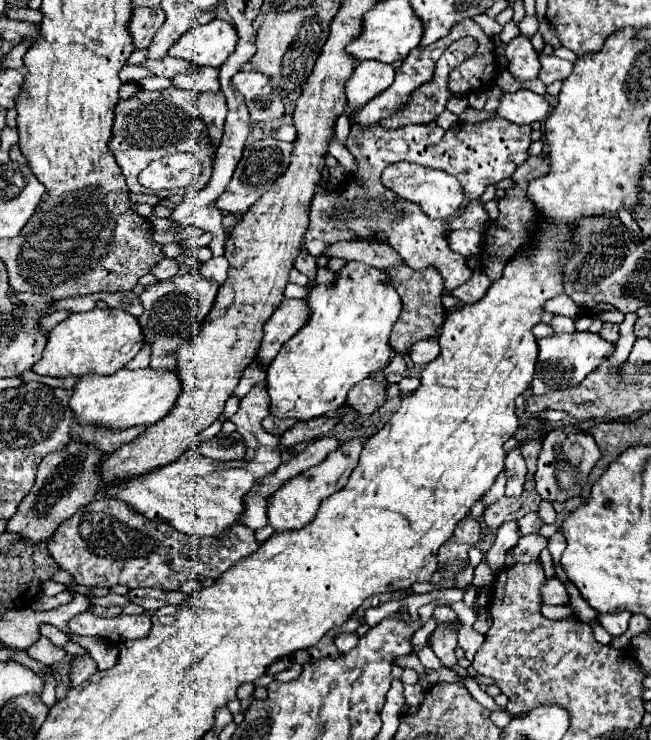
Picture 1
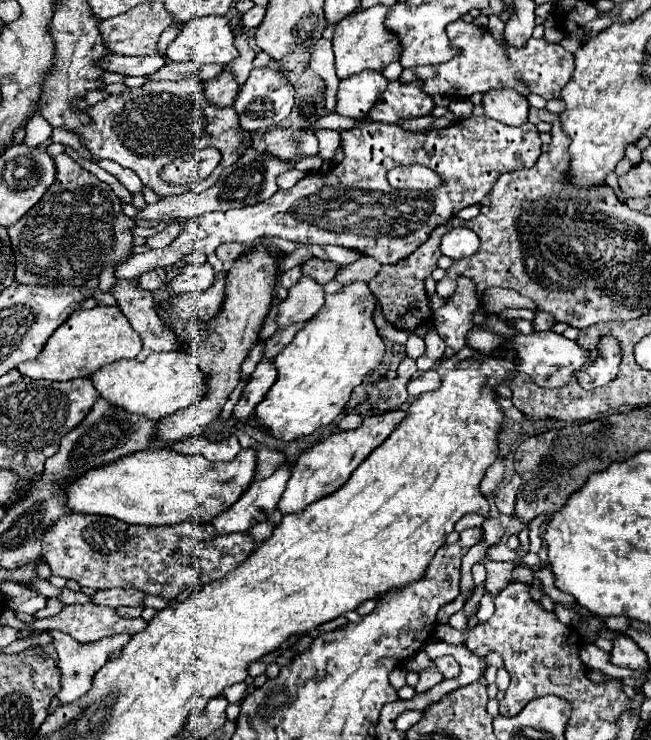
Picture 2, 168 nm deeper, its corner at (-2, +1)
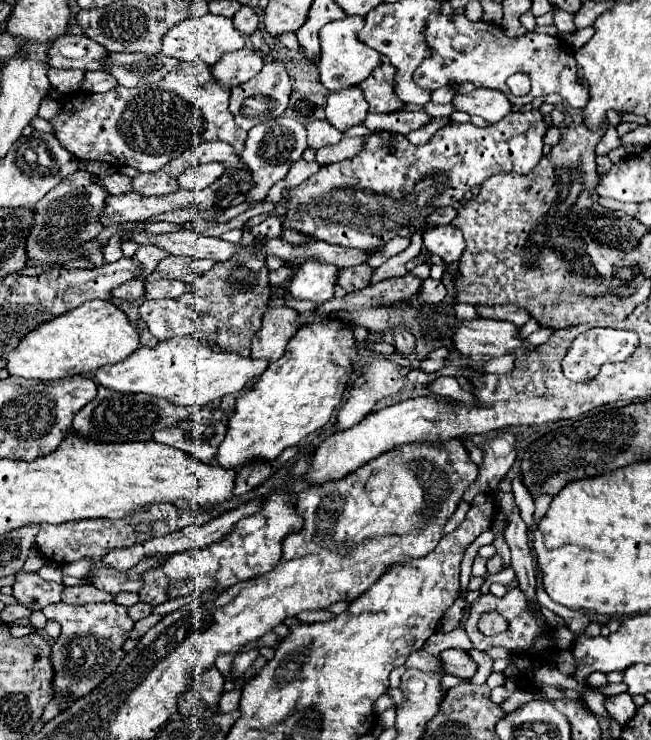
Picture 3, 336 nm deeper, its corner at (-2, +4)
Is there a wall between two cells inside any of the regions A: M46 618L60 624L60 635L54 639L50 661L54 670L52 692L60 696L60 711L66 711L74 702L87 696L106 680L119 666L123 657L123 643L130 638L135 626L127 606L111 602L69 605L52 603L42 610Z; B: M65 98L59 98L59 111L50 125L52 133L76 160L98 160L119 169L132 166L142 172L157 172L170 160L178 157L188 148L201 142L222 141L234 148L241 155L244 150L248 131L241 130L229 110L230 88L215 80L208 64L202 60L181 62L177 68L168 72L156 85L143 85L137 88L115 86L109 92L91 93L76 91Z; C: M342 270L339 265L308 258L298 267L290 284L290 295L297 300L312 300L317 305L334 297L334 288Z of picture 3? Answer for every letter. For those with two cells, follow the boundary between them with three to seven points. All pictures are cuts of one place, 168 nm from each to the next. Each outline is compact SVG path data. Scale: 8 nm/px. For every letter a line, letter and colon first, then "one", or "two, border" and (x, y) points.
A: one
B: one
C: one

